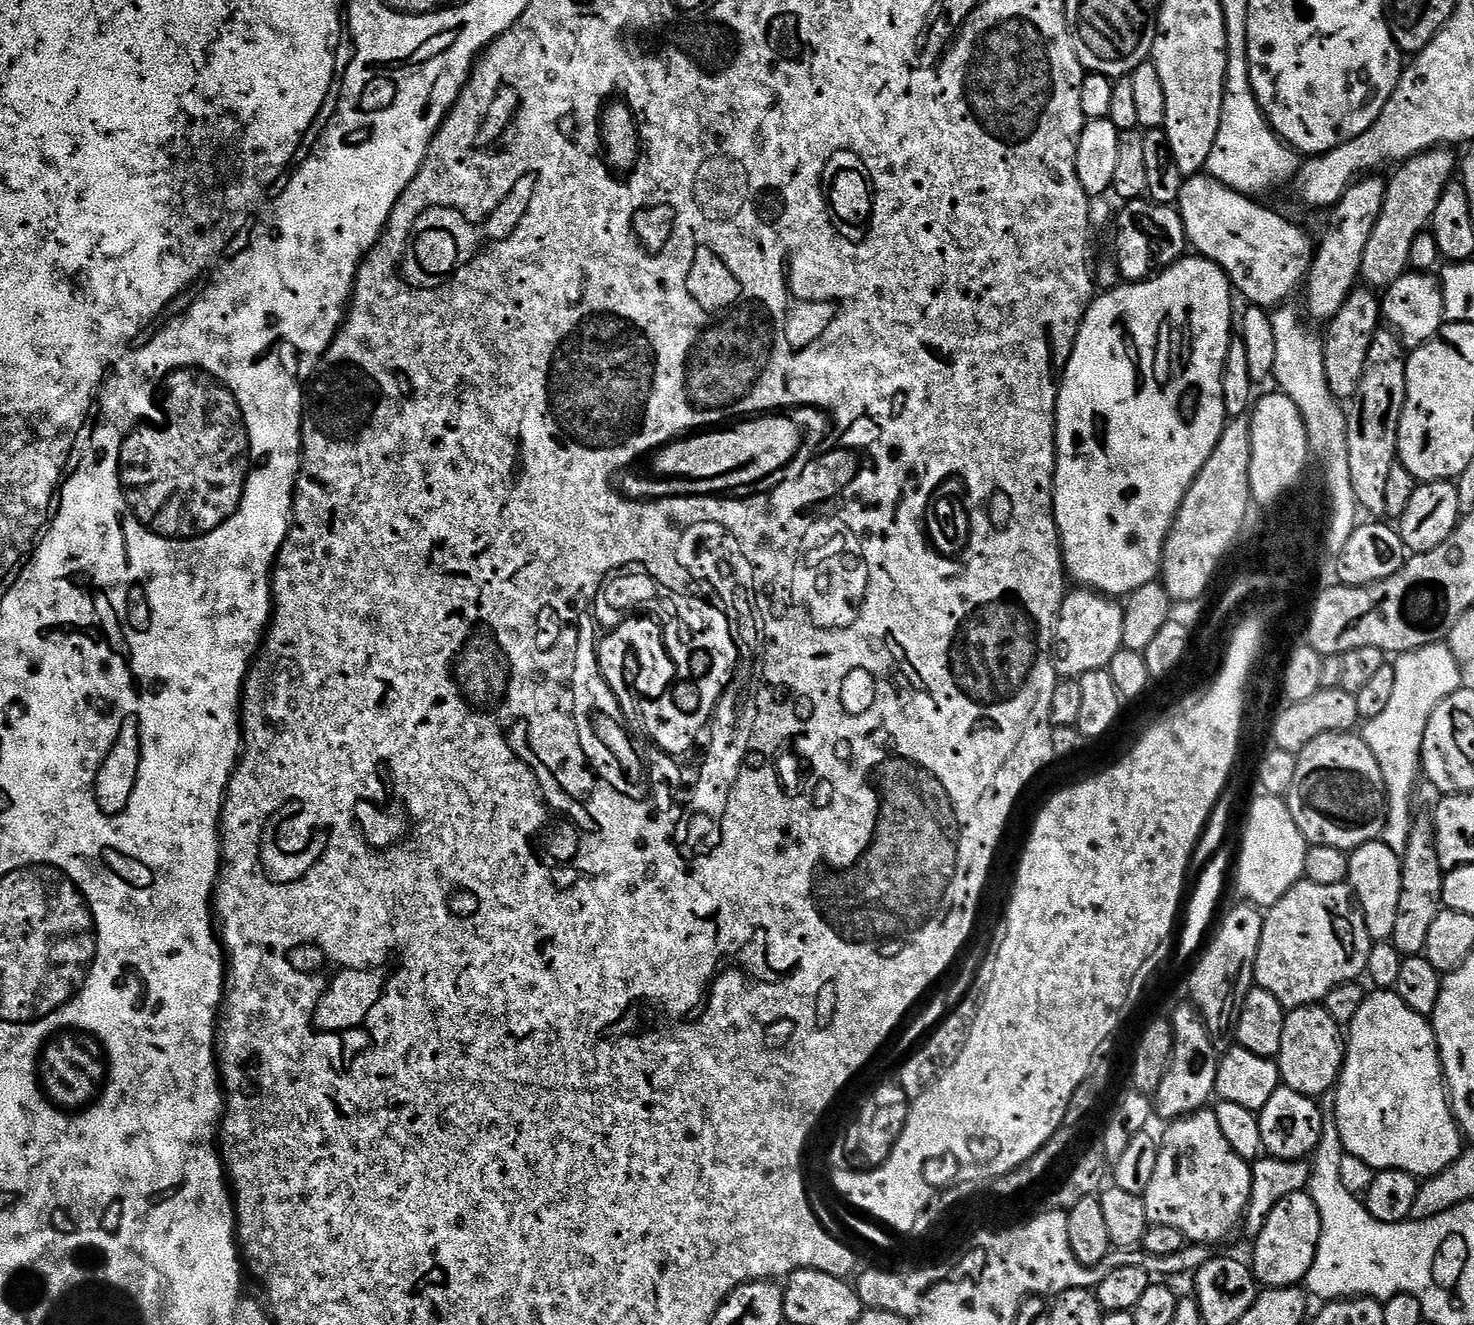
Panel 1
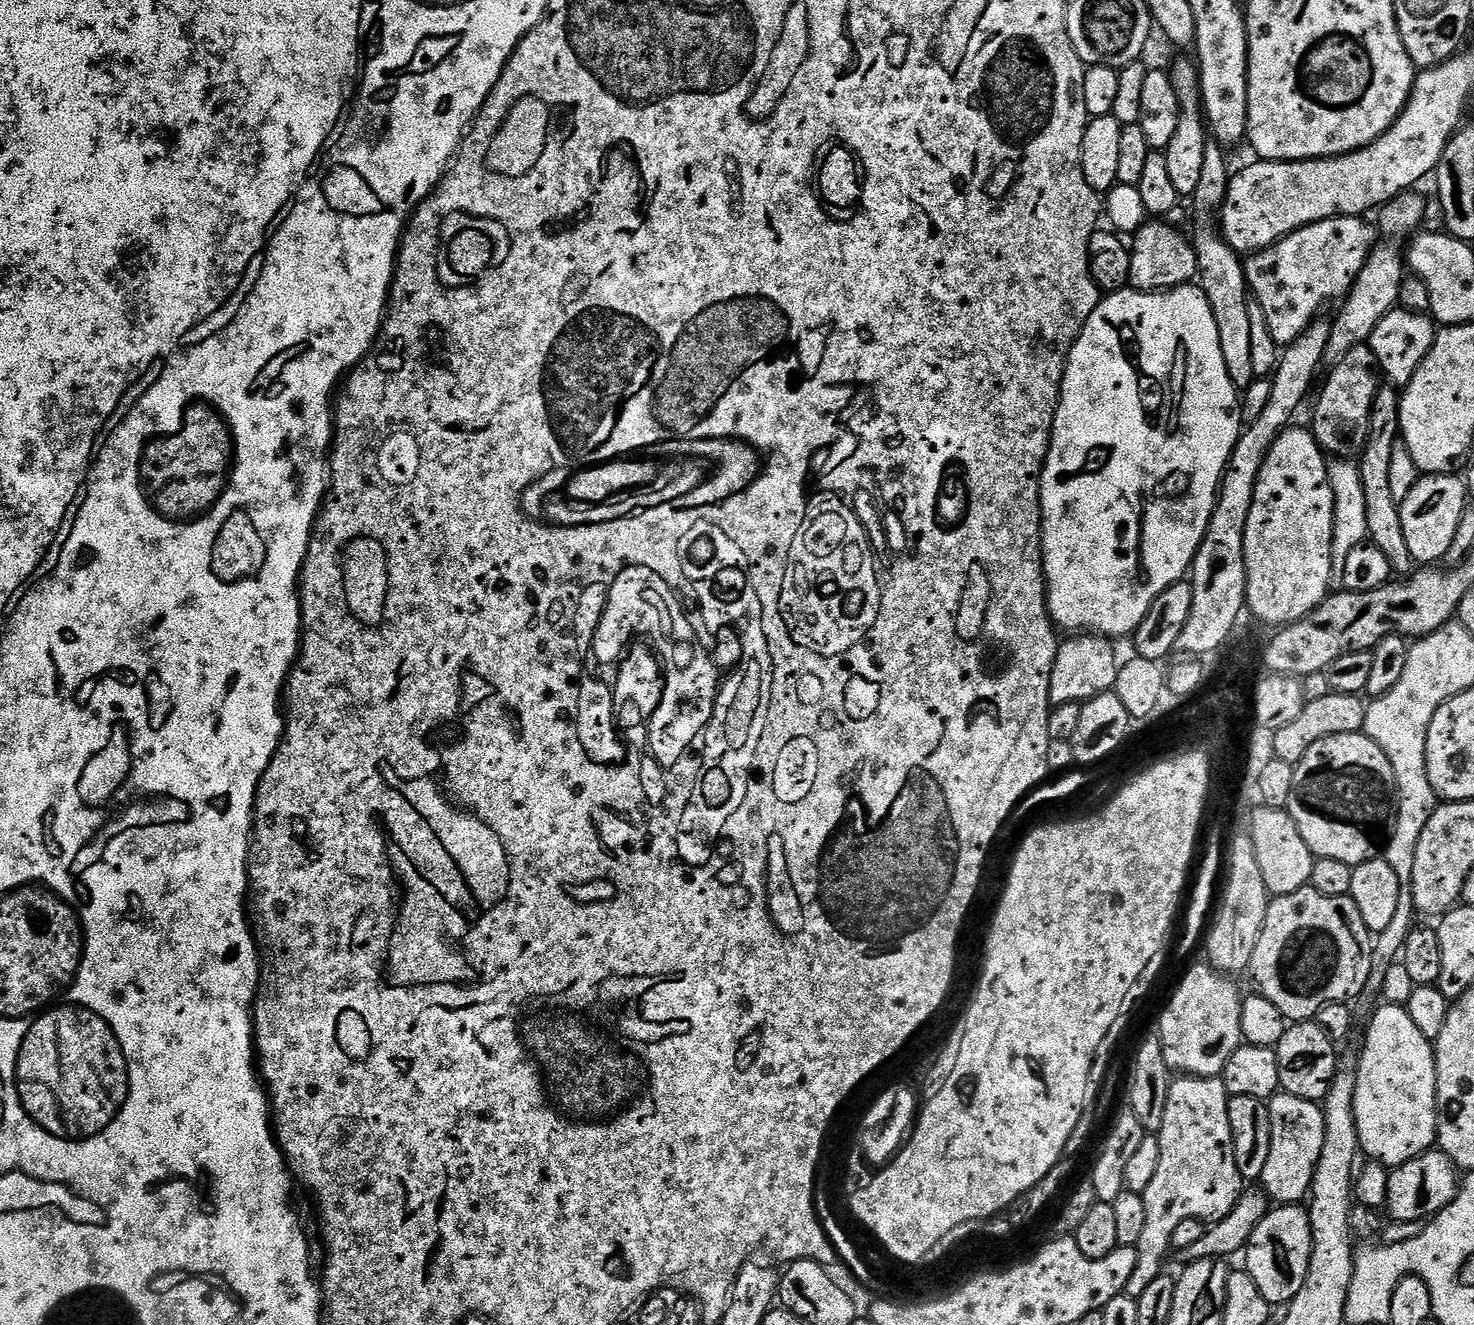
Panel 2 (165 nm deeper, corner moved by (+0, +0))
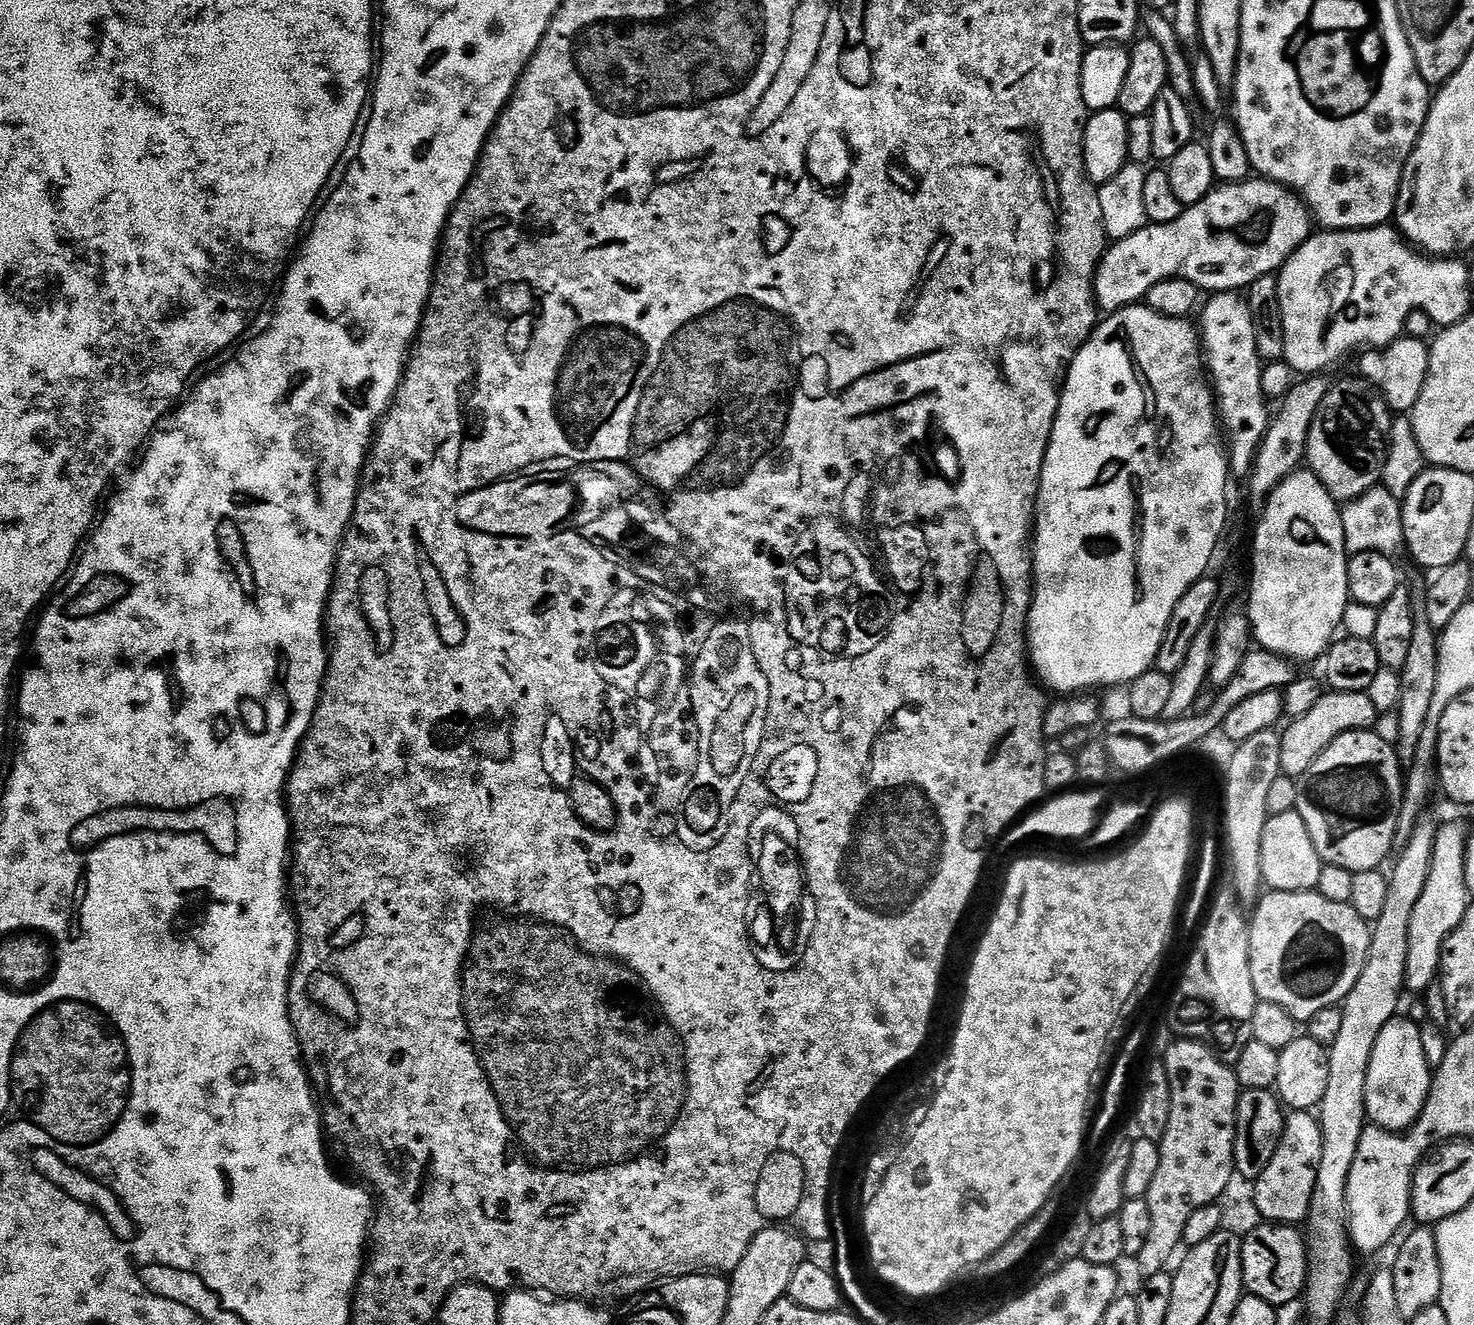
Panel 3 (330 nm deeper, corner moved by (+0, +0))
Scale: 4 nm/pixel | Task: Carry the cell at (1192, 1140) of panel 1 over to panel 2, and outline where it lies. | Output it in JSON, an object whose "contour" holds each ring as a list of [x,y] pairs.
{"contour":[[[1214,1076],[1173,1079],[1166,1118],[1162,1118],[1162,1130],[1158,1133],[1162,1158],[1158,1158],[1158,1171],[1142,1194],[1146,1202],[1146,1230],[1142,1230],[1142,1238],[1134,1246],[1136,1265],[1134,1274],[1130,1274],[1127,1295],[1140,1297],[1154,1278],[1162,1274],[1164,1251],[1169,1251],[1178,1222],[1186,1222],[1186,1218],[1221,1220],[1240,1201],[1242,1181],[1234,1162],[1229,1099],[1223,1079]]]}

